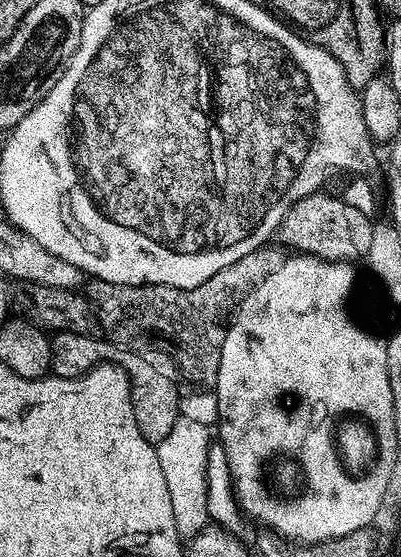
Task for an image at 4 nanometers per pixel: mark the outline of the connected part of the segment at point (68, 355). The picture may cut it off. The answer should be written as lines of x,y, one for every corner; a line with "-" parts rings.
66,329
64,333
56,333
51,337
51,373
56,377
79,377
88,373
95,365
104,363
120,365
129,375
133,415
137,415
137,427
141,427
141,435
145,435
145,439
152,443
165,439
180,416
180,386
165,379
161,371
149,367
149,363
145,363
141,355
114,345
102,336
86,337
77,335
72,329

